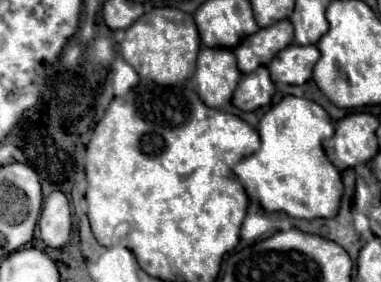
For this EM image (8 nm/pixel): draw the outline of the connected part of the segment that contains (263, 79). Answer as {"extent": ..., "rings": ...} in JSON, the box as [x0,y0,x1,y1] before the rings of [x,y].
{"extent":[232,66,274,112],"rings":[[[260,66],[252,74],[242,76],[240,86],[236,88],[236,94],[232,98],[232,104],[244,112],[252,112],[256,108],[270,104],[272,94],[274,94],[274,84],[270,80],[270,74],[264,66]]]}

